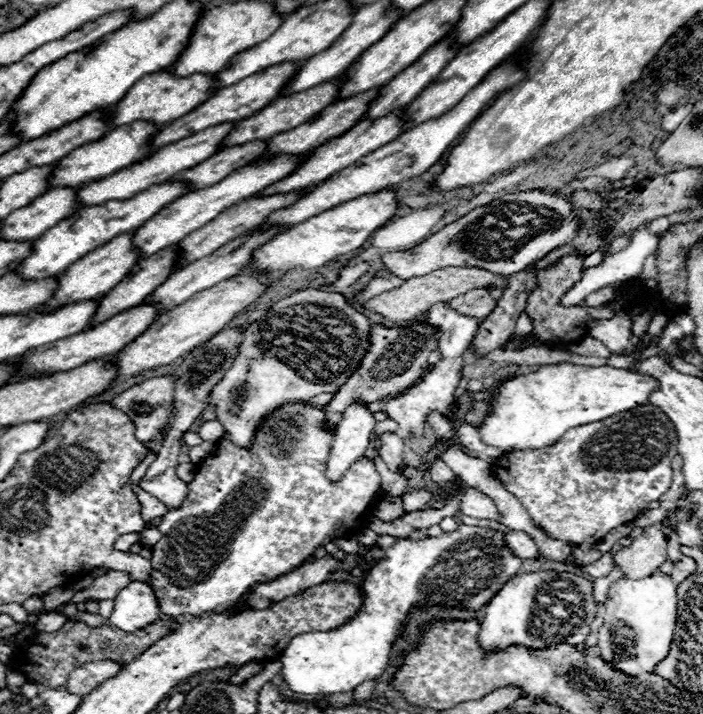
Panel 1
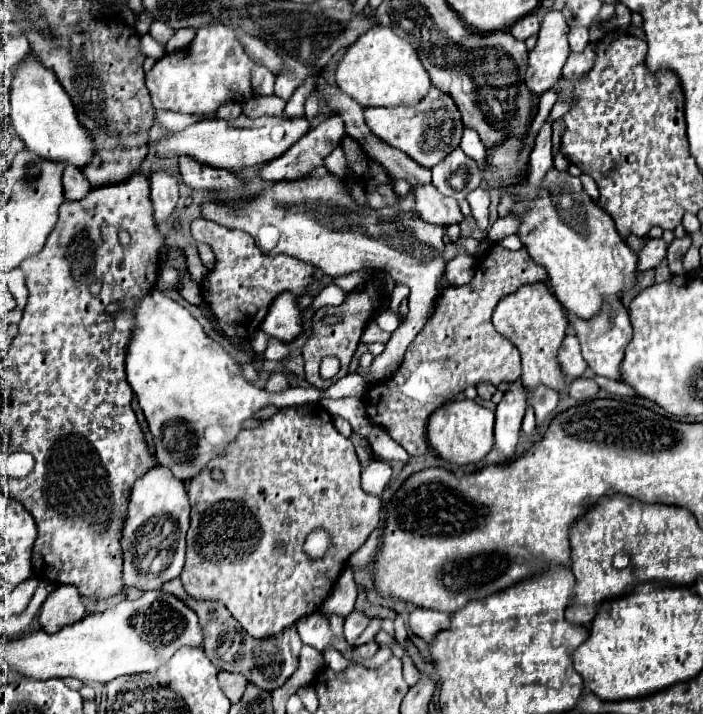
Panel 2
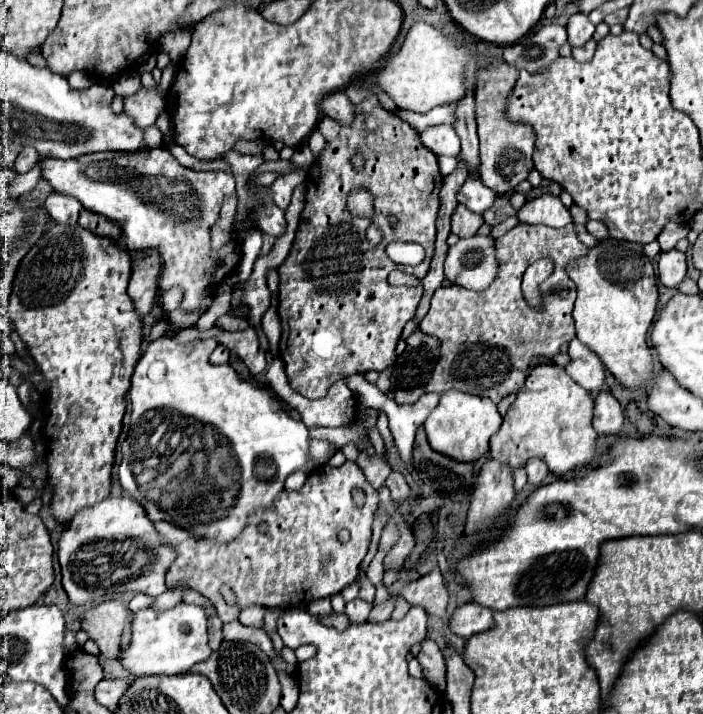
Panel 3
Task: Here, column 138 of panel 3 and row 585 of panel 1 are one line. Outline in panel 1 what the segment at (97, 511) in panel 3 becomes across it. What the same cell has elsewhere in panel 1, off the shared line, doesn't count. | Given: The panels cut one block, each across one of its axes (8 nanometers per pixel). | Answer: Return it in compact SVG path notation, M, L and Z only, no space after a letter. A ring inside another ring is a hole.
M520 572L492 598L480 622L480 646L484 652L498 652L518 644L526 648L550 648L554 644L584 644L596 616L592 582L572 572ZM574 622L576 626L562 626Z

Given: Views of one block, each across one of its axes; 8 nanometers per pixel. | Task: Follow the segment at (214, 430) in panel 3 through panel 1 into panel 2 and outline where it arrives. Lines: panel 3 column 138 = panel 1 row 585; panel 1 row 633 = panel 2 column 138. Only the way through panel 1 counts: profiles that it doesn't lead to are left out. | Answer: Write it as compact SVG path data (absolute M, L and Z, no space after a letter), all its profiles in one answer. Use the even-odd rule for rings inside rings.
M154 288L146 294L136 310L136 328L126 354L128 384L138 396L140 408L148 420L158 466L172 470L178 480L190 482L208 468L212 458L226 452L226 446L230 446L242 432L244 420L254 418L264 406L274 404L274 394L268 394L248 382L242 376L242 364L236 362L216 340L212 340L184 306L164 296L160 290Z

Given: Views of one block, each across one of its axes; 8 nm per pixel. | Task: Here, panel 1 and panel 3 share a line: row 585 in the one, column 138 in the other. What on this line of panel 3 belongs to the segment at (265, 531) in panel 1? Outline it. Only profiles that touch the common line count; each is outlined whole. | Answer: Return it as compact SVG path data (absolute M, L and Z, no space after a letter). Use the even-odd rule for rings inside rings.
M154 148L154 158L164 164L164 168L154 176L116 166L114 152L94 152L68 162L58 158L40 158L40 162L42 176L56 192L80 200L86 210L118 224L122 228L126 248L132 254L150 254L156 250L162 262L158 278L160 292L180 288L184 292L180 310L194 312L200 310L202 302L208 298L208 288L212 284L220 284L224 276L236 270L236 264L242 258L240 242L232 236L226 244L228 256L222 260L214 256L210 244L212 226L220 218L224 200L236 194L234 176L226 172L196 172L178 164L164 148Z

